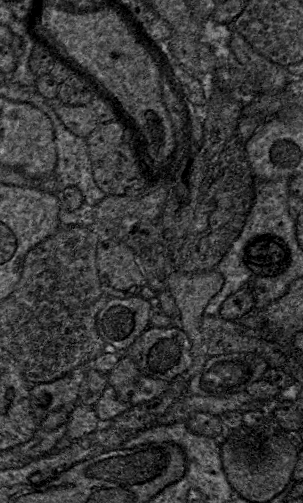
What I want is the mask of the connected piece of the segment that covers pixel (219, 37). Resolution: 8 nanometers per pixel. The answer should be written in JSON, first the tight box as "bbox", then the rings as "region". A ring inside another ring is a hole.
{"bbox":[199,17,239,69],"region":[[[213,17],[200,23],[199,39],[211,48],[216,58],[216,69],[224,66],[239,66],[229,46],[233,30],[233,23],[218,23]]]}

